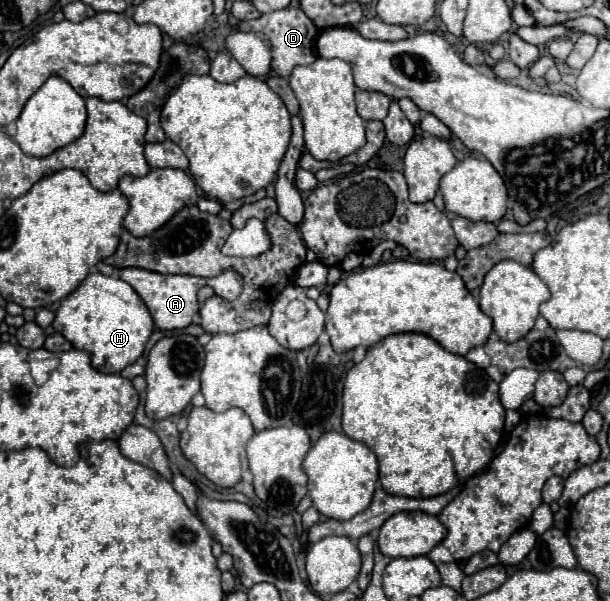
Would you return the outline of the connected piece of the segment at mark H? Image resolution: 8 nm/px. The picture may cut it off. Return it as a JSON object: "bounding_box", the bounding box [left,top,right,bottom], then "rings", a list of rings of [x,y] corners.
{"bounding_box":[52,272,154,374],"rings":[[[94,272],[60,302],[52,328],[54,332],[62,334],[74,348],[90,352],[92,366],[96,370],[112,374],[122,372],[142,356],[154,324],[146,304],[130,284],[120,278]]]}

